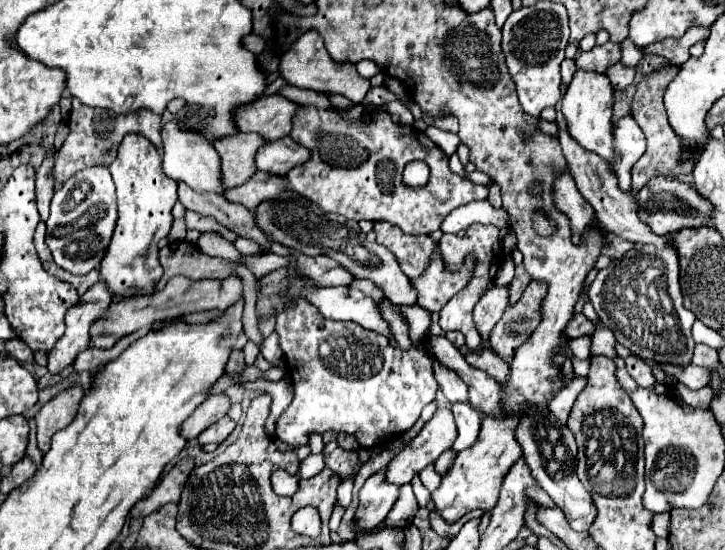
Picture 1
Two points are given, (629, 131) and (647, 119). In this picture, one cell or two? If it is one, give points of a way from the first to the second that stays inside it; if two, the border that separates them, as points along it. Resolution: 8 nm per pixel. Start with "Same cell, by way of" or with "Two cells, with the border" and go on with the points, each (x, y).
Two cells, with the border (631, 115), (642, 129), (647, 140), (646, 151), (638, 158), (638, 161), (631, 169), (632, 192)

